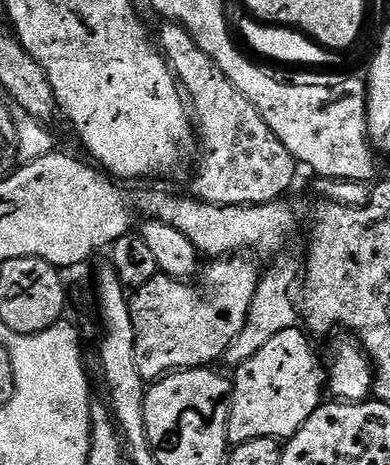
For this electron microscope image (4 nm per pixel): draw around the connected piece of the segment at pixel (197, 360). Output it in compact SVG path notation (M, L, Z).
M222 256L210 261L199 274L201 291L188 286L188 281L158 273L130 297L131 320L135 320L135 364L147 384L166 374L205 368L216 358L224 359L235 336L247 324L251 300L255 300L261 283L262 271L249 258Z

